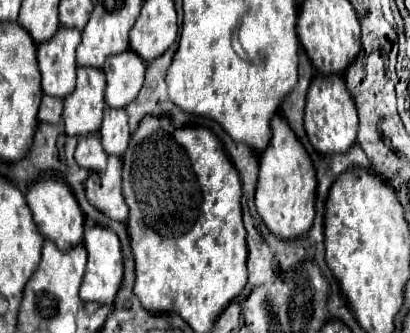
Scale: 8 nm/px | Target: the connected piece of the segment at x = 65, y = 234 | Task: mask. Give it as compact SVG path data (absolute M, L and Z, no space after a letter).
M44 177L44 181L36 181L36 185L32 185L26 191L26 197L28 197L28 205L32 209L34 221L38 225L38 231L42 233L42 237L54 241L56 247L64 249L64 251L82 243L84 215L82 215L80 207L76 205L76 199L72 197L72 189L68 189L68 185L64 185L64 181L52 181L52 177Z

